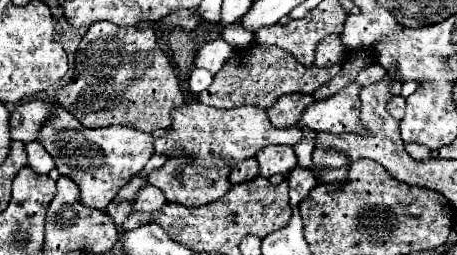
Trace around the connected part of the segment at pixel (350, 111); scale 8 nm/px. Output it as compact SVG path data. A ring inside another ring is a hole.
M353 82L341 92L333 94L327 100L313 102L301 116L297 128L309 128L313 132L331 132L331 134L365 134L365 126L361 126L361 100L359 86Z

